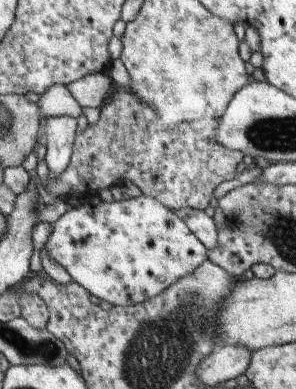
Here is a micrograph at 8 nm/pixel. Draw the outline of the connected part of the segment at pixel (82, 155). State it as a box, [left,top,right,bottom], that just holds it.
[45,91,245,211]

